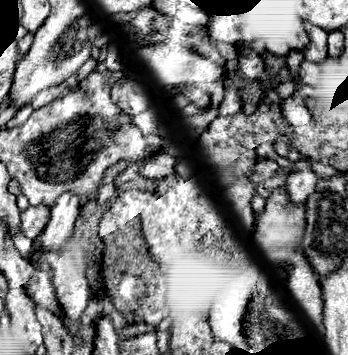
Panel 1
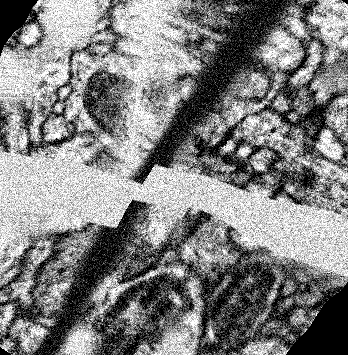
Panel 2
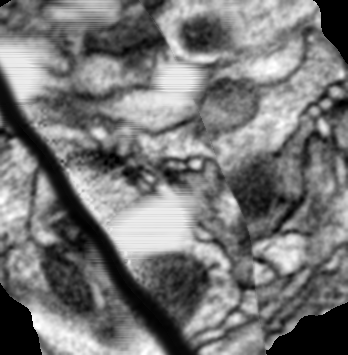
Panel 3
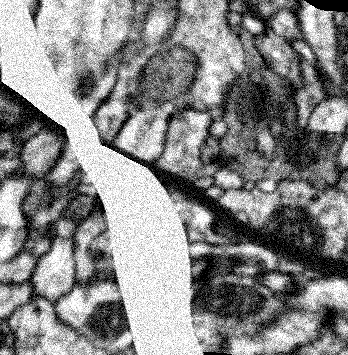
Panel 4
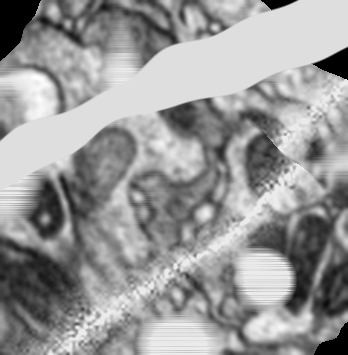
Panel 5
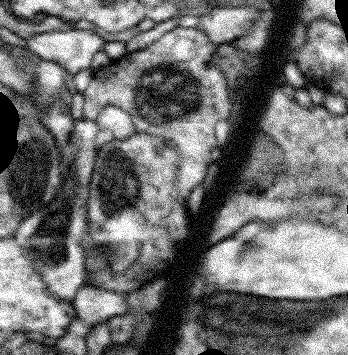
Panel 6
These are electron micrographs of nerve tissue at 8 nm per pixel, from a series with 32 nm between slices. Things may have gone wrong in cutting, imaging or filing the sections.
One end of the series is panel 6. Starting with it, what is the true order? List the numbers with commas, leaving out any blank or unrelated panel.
6, 4, 3, 5, 2, 1

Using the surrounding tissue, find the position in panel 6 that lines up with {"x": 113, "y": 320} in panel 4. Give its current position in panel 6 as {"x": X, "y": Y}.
{"x": 49, "y": 241}

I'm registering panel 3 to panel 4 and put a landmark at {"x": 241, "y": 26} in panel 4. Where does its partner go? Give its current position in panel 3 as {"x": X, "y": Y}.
{"x": 312, "y": 119}

